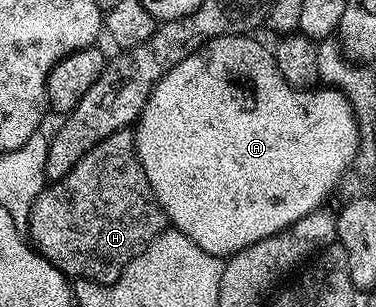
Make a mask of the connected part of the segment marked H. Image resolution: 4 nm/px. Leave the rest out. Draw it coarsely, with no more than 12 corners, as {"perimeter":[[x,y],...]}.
{"perimeter":[[126,129],[33,203],[66,277],[113,283],[166,230]]}

